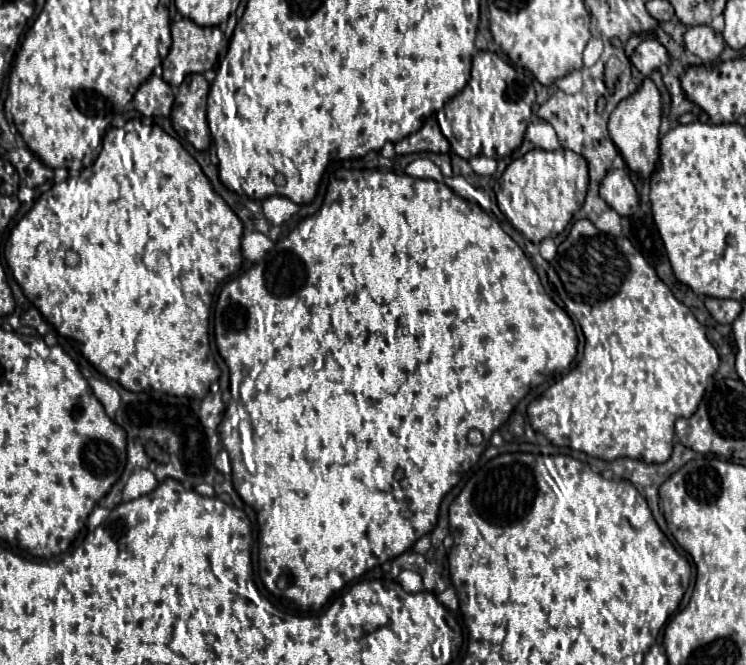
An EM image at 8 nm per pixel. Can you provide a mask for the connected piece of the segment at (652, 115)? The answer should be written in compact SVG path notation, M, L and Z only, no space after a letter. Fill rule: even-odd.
M650 78L644 80L640 90L630 98L622 100L616 110L610 114L608 120L608 134L618 148L620 156L624 158L626 166L636 172L642 180L650 178L652 172L658 168L658 128L662 118L662 98L658 88Z

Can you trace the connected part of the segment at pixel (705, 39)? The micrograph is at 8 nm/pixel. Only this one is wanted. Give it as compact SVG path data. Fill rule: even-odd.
M690 26L684 34L684 44L686 50L702 62L716 62L724 50L722 34L714 32L710 26Z

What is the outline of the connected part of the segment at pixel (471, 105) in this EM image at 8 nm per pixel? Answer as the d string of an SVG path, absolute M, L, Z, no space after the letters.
M478 52L472 62L472 78L464 86L460 94L456 94L448 104L436 114L441 132L450 143L452 152L465 160L483 154L488 157L503 157L514 150L520 148L524 140L524 132L530 124L530 114L532 114L532 104L536 102L536 92L532 86L532 80L514 70L508 62L504 62L498 54L494 52Z

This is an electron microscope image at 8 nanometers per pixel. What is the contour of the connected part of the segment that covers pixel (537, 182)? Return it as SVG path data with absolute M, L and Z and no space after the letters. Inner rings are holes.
M534 148L504 170L500 188L496 191L496 201L504 216L518 232L524 234L526 240L540 244L544 238L554 238L566 230L574 212L584 204L586 192L588 162L584 156L568 148L552 152Z

